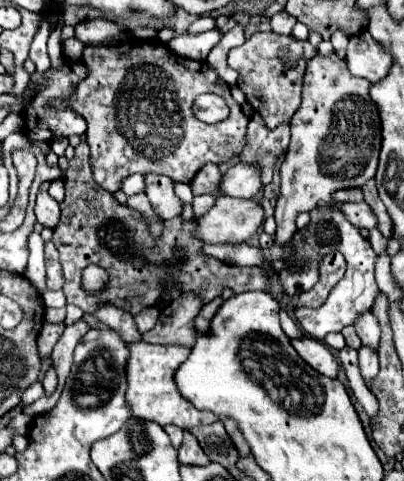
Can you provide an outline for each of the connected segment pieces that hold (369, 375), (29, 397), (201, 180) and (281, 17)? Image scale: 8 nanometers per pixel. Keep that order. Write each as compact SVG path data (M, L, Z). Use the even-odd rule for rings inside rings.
M367 346L359 348L359 370L361 370L361 376L365 382L375 380L375 376L379 374L379 358Z
M41 382L31 384L31 386L25 390L23 398L21 398L21 406L27 406L27 404L35 402L35 400L37 400L37 398L41 398L43 394L45 394L45 388L43 388L43 384L41 384Z
M207 162L207 166L203 166L203 170L199 170L199 174L195 174L195 178L189 186L191 186L193 194L217 194L219 180L221 180L221 172L219 172L217 164Z
M285 10L277 12L275 16L271 16L271 28L277 34L291 34L291 30L293 30L295 24L297 24L297 20L291 18L291 14L287 14Z

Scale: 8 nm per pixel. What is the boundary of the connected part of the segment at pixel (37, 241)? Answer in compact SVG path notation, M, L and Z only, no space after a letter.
M33 232L29 236L29 262L25 270L25 278L31 282L31 286L43 294L47 290L45 286L45 258L43 258L43 238L39 232Z

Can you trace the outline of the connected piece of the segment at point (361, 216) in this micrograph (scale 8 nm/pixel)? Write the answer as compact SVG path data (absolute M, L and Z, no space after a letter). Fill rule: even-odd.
M359 202L359 204L341 204L341 210L345 212L347 220L359 228L367 228L367 230L373 230L377 228L377 218L375 218L375 212L371 210L371 206L367 206L365 202Z

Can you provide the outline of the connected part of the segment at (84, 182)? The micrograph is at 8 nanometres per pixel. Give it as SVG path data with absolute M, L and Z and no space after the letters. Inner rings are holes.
M81 142L75 148L75 158L69 162L65 180L65 200L61 202L61 218L53 232L53 244L59 250L59 260L63 266L67 304L79 306L83 312L91 314L95 304L111 302L131 314L153 306L163 292L179 288L181 294L195 292L203 302L213 300L221 294L225 286L233 292L245 290L269 290L271 274L267 268L243 268L233 266L223 260L203 254L203 242L195 238L195 220L171 218L163 222L161 236L153 238L147 220L141 212L123 206L117 198L97 186L89 166L89 146ZM183 254L183 256L173 256ZM89 264L101 266L109 274L109 282L103 290L89 294L81 286L81 274Z

